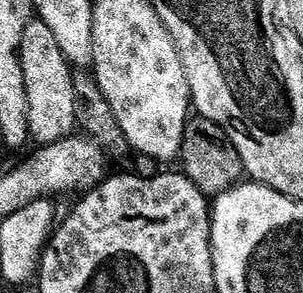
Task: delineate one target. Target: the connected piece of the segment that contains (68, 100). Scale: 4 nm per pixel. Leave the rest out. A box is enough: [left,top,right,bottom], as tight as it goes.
[19,20,77,143]

